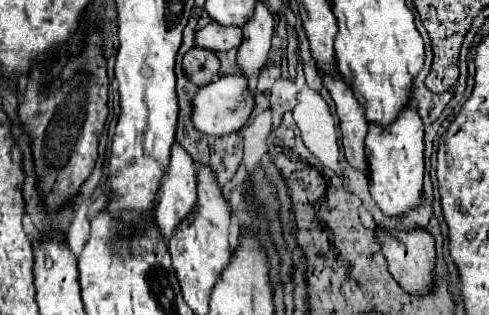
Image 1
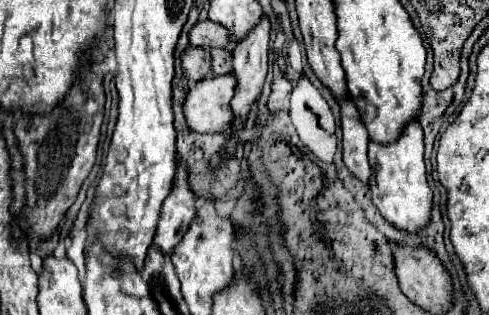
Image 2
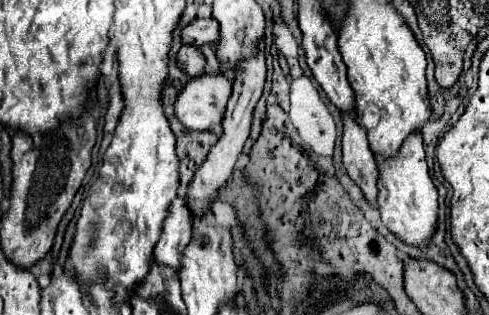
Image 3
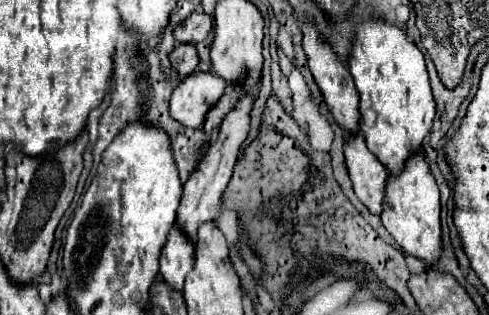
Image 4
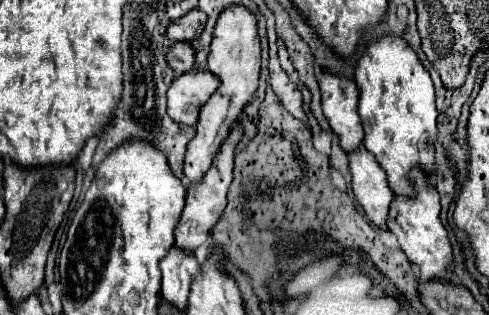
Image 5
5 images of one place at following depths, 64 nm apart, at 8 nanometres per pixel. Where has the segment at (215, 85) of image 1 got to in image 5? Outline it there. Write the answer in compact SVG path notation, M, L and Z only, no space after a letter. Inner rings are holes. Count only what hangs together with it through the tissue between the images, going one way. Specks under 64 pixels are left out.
M190 70L178 76L166 96L168 96L168 116L174 122L194 126L202 104L218 88L218 80L208 70Z

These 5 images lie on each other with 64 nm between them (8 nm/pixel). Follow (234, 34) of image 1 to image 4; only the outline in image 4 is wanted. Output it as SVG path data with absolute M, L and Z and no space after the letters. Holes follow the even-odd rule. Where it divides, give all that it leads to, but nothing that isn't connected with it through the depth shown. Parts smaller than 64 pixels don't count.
M192 12L188 16L188 20L184 20L182 24L178 24L174 28L174 38L176 42L190 42L196 44L200 40L204 40L204 36L208 36L212 32L212 18L204 12Z

